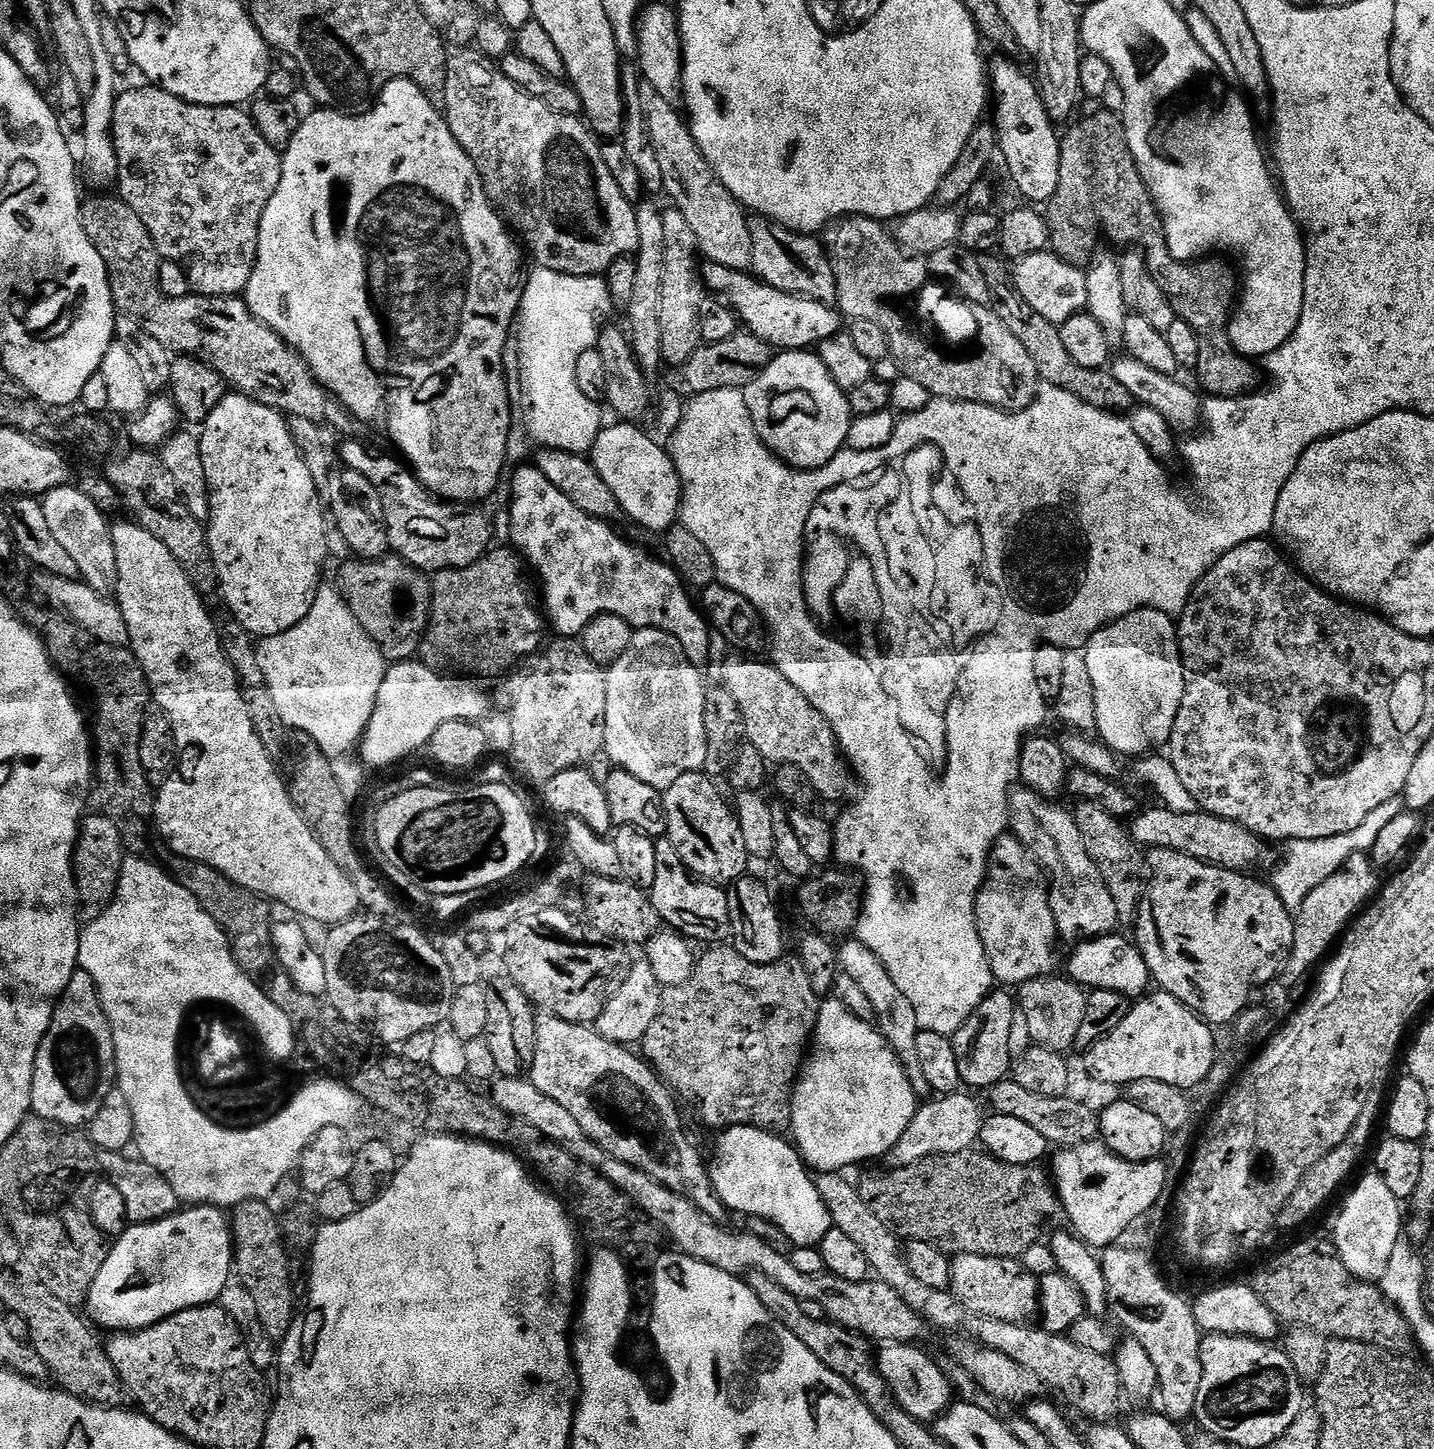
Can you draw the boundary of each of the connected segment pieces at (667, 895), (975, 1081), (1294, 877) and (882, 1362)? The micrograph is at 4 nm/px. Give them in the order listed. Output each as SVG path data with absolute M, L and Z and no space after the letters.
M667 838L657 839L656 849L658 875L650 889L650 899L661 921L689 941L701 940L704 946L723 945L732 935L727 891L719 884L693 876Z
M993 990L966 1018L966 1022L951 1036L954 1054L958 1054L958 1074L961 1085L987 1090L998 1082L1009 1079L1014 1063L1010 1054L1010 1026L1014 1026L1017 1001L1008 990Z
M1397 798L1390 802L1382 802L1374 814L1366 817L1366 822L1358 826L1358 830L1350 830L1346 834L1338 834L1334 838L1318 838L1317 840L1293 840L1287 845L1284 852L1284 861L1276 868L1276 873L1270 879L1270 886L1282 898L1282 902L1289 910L1302 906L1306 894L1314 890L1314 886L1322 886L1330 874L1334 874L1350 859L1355 852L1371 853L1374 842L1378 842L1378 834L1393 818L1398 818L1400 812L1405 811L1403 799Z
M888 1342L879 1349L876 1365L890 1386L894 1398L898 1398L898 1406L906 1410L914 1418L925 1422L935 1422L948 1411L954 1400L954 1391L942 1370L936 1365L935 1359L929 1357L915 1343L897 1344Z

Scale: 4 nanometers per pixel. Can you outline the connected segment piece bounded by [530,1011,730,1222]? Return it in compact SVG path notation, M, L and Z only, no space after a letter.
M537 1011L536 1029L534 1030L534 1058L530 1069L530 1079L546 1098L554 1098L558 1106L570 1110L570 1114L578 1121L578 1126L586 1130L586 1134L606 1154L618 1158L618 1162L626 1162L626 1166L634 1166L646 1174L654 1182L674 1190L674 1194L682 1194L702 1214L714 1218L717 1222L727 1221L730 1216L729 1208L724 1205L715 1192L711 1182L709 1165L700 1157L698 1149L692 1145L690 1137L684 1133L684 1124L676 1113L677 1101L663 1080L656 1075L651 1064L645 1062L635 1051L629 1050L622 1044L611 1044L602 1038L595 1027L586 1024L566 1022L549 1012Z

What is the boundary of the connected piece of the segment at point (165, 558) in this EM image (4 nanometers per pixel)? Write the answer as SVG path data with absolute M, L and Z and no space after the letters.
M129 522L129 524L113 523L111 529L114 558L117 559L118 564L118 582L116 583L114 599L122 610L122 618L126 618L128 644L146 674L155 707L170 718L176 739L178 759L175 769L169 775L167 782L159 785L156 792L156 827L161 840L172 847L179 856L185 856L194 862L202 862L206 866L214 866L214 870L226 874L226 878L230 878L238 886L255 892L256 895L263 896L269 901L275 902L277 900L278 903L285 904L292 912L301 912L305 916L305 918L303 917L305 921L317 920L318 923L324 924L323 926L331 926L352 919L361 911L356 887L352 885L347 874L332 861L330 854L326 854L326 850L322 850L318 838L312 833L310 826L293 804L289 785L286 783L285 777L283 780L279 770L276 769L277 761L268 753L266 746L262 746L262 738L258 738L258 734L254 730L254 722L250 722L250 714L246 711L246 702L242 702L242 690L238 678L226 658L223 646L220 645L218 624L212 621L207 606L200 601L203 599L201 593L196 590L193 577L185 572L184 567L174 558L174 554L170 554L170 550L166 550L166 546L162 546L162 542L158 542L158 538L154 538L154 534L147 532L141 524L135 522Z

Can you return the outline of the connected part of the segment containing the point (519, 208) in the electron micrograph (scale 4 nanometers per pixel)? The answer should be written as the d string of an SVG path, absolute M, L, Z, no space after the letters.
M472 46L465 47L463 50L456 50L456 52L453 51L448 57L446 94L442 105L442 115L447 120L450 126L450 134L454 134L458 146L462 146L462 150L466 150L470 162L474 162L492 207L500 213L509 229L519 237L527 255L529 257L532 255L539 267L549 268L567 276L590 276L596 278L607 273L608 267L614 262L618 262L618 258L632 256L639 252L640 235L638 234L638 218L636 217L633 201L628 201L627 194L620 189L620 184L616 181L611 166L604 161L604 152L600 149L601 141L593 135L587 123L580 116L567 116L561 112L550 110L550 106L546 106L542 100L534 98L530 94L523 92L518 86L514 86L514 82L510 82L510 78L506 78L506 74L502 74L497 61L492 60L489 56L482 55Z

